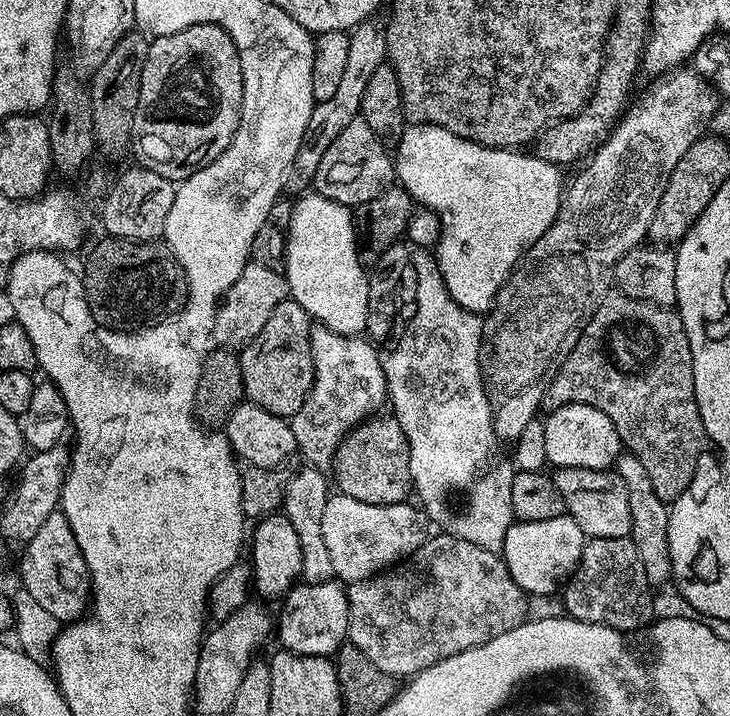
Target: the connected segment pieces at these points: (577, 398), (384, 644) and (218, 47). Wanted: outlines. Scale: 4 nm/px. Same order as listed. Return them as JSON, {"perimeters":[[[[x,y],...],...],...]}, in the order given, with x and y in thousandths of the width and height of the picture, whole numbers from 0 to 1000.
{"perimeters":[[[[829,413],[801,455],[800,465],[792,472],[786,489],[781,489],[775,506],[770,506],[764,522],[745,546],[742,564],[747,571],[786,563],[814,567],[825,573],[836,589],[841,589],[851,622],[877,641],[879,651],[885,651],[890,675],[910,704],[919,705],[921,700],[947,683],[942,680],[953,665],[953,647],[964,631],[964,620],[971,619],[971,612],[951,550],[945,478],[940,472],[930,434],[904,430],[900,425],[886,425],[882,419],[870,419],[862,413]]],[[[612,746],[601,747],[588,747],[581,760],[573,763],[573,768],[567,768],[541,791],[521,799],[516,804],[508,804],[500,810],[484,810],[475,817],[477,894],[485,902],[490,902],[490,908],[496,908],[496,913],[501,913],[505,925],[512,930],[518,930],[518,936],[523,936],[529,941],[544,947],[563,947],[571,939],[584,936],[589,930],[595,930],[622,913],[633,913],[633,908],[653,905],[673,894],[684,894],[688,885],[707,881],[707,876],[719,870],[721,862],[725,859],[723,839],[726,834],[723,828],[712,823],[710,813],[704,813],[699,796],[681,772],[666,768],[660,763],[649,763],[649,757],[638,757],[638,751],[627,751],[626,749]]],[[[262,34],[255,36],[255,42],[212,52],[204,60],[199,91],[195,92],[189,151],[184,159],[178,212],[186,216],[185,228],[237,254],[264,246],[315,204],[329,175],[333,147],[332,87],[310,42],[296,34]]]]}

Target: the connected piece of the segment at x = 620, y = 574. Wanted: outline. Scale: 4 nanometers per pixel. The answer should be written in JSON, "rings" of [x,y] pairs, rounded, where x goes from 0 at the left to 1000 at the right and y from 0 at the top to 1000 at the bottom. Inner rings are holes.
{"rings":[[[807,753],[788,796],[771,817],[770,849],[786,866],[836,874],[848,883],[868,883],[895,865],[893,834],[885,796],[864,753]]]}

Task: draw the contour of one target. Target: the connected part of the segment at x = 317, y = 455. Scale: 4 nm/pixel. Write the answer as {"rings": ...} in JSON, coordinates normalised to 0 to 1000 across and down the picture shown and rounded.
{"rings":[[[442,455],[427,459],[426,489],[430,500],[430,534],[414,567],[397,584],[400,605],[405,613],[405,631],[416,635],[423,649],[440,656],[456,652],[463,623],[488,594],[514,581],[522,574],[525,564],[533,563],[529,522],[522,493],[515,493],[508,479],[497,468],[470,469]]]}

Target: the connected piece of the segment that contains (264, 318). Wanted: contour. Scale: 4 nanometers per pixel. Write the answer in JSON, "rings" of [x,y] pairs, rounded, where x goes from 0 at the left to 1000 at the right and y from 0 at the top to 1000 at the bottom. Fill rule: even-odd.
{"rings":[[[349,366],[336,369],[332,383],[326,383],[321,399],[315,399],[315,405],[301,422],[301,429],[296,432],[292,476],[308,487],[333,487],[336,480],[342,479],[356,465],[359,455],[370,450],[375,427],[396,418],[396,413],[395,394],[389,388],[388,378]]]}

